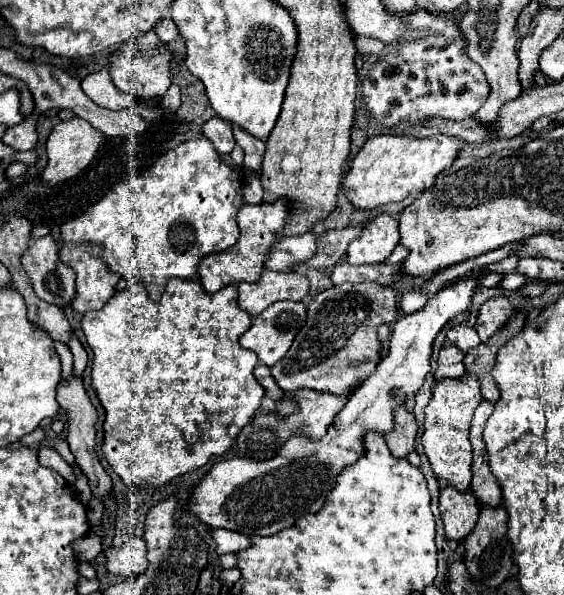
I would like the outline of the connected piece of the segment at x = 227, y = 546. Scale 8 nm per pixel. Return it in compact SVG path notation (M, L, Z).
M213 529L213 537L215 537L215 543L217 543L217 553L219 555L237 553L237 551L253 545L247 535L237 533L237 531L229 531L229 529Z

